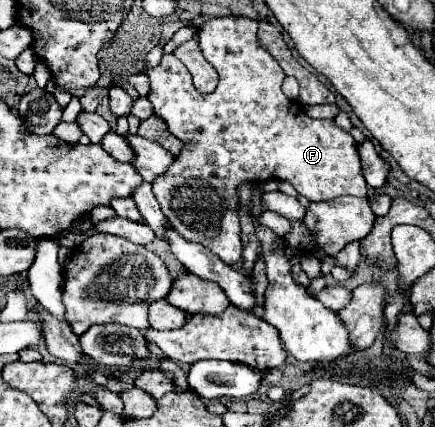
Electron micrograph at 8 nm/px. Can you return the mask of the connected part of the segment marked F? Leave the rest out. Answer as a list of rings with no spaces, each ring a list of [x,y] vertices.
[[[223,16],[209,18],[197,30],[199,44],[203,44],[205,60],[217,70],[219,84],[211,94],[195,90],[189,70],[175,54],[163,54],[155,68],[147,68],[145,74],[151,80],[149,100],[159,118],[165,120],[169,132],[185,142],[177,160],[153,182],[153,192],[165,212],[173,230],[177,230],[189,242],[197,242],[217,254],[225,264],[233,266],[241,262],[241,238],[239,238],[239,198],[237,186],[241,182],[265,182],[287,180],[309,202],[333,200],[345,194],[367,196],[367,182],[361,174],[357,142],[333,120],[309,118],[297,102],[289,100],[283,90],[283,70],[271,58],[271,54],[257,42],[257,20],[249,16]]]

